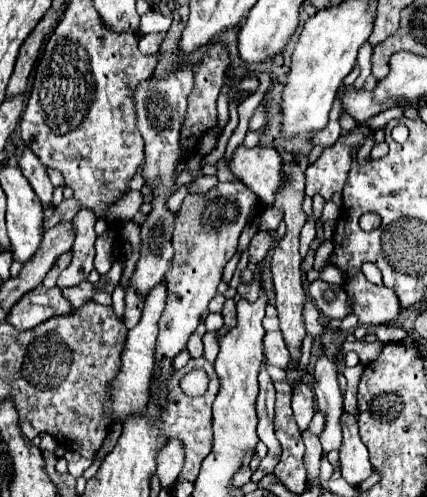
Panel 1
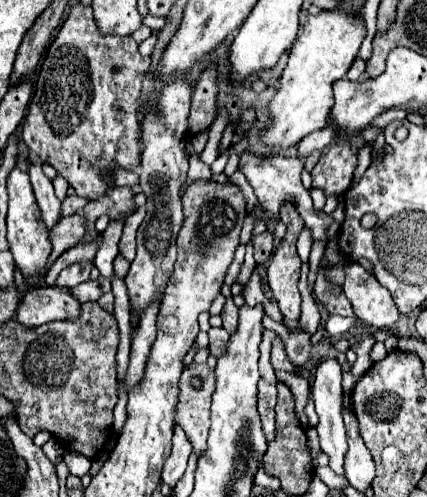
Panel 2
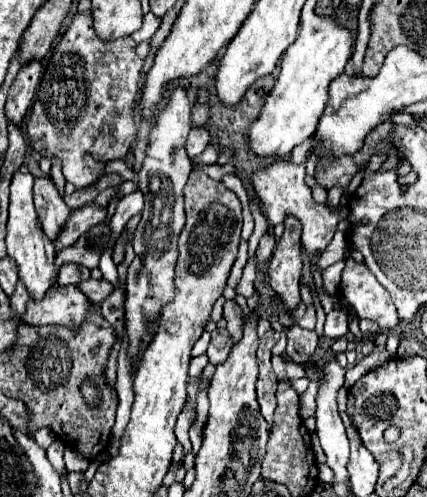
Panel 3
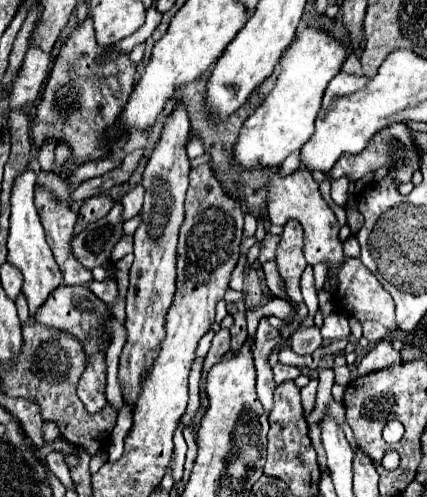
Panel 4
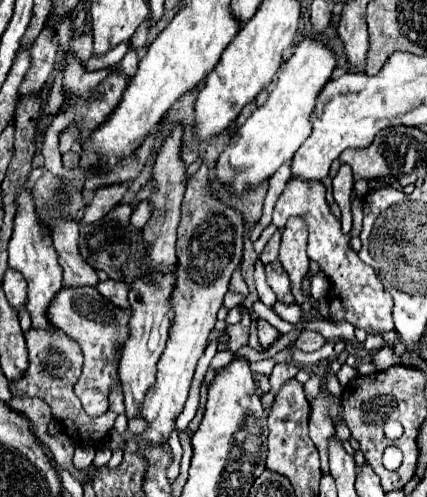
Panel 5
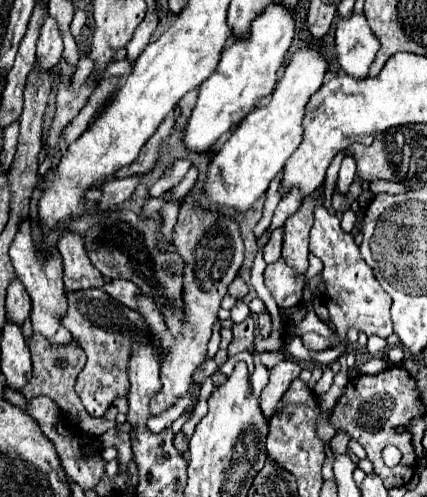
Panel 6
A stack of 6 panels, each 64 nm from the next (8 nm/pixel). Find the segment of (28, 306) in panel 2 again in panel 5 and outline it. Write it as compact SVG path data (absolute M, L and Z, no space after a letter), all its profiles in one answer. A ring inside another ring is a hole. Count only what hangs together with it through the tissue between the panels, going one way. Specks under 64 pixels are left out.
M64 288L52 300L48 310L50 322L68 334L74 342L80 344L84 352L84 370L80 380L76 382L76 396L80 398L88 416L96 418L108 410L108 396L114 386L120 386L118 364L122 356L122 346L128 340L128 322L130 312L118 308L110 300L104 300L96 288Z

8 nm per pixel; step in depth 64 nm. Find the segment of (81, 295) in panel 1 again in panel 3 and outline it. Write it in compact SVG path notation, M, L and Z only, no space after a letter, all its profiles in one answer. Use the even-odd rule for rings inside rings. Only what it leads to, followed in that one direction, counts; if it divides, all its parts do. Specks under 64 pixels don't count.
M84 280L84 284L78 284L78 288L96 304L104 302L112 292L114 292L114 286L108 282L108 280Z

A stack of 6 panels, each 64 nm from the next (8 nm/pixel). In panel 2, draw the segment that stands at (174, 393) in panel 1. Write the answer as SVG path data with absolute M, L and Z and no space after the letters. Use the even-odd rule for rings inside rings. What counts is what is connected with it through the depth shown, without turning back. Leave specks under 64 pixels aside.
M192 362L180 378L180 404L176 410L176 424L184 428L194 452L200 456L206 450L210 430L210 396L214 392L214 372L206 364ZM192 380L200 380L200 388Z

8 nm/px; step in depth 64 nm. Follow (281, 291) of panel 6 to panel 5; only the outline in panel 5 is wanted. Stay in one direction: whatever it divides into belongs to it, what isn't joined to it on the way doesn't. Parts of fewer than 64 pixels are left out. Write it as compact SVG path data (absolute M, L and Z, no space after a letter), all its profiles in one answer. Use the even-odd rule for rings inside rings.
M274 262L274 264L266 266L266 282L274 290L274 294L278 296L278 302L284 302L284 304L294 304L296 302L294 296L292 296L288 274L284 272L280 262Z

